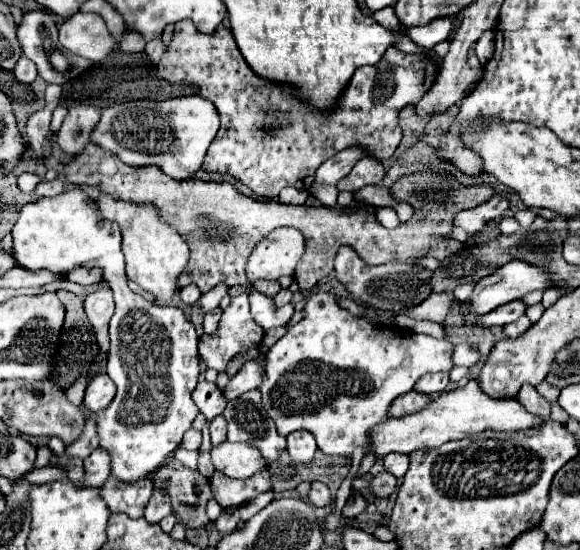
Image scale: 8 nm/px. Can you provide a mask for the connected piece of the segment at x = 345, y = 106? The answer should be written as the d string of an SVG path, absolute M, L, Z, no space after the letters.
M184 19L174 25L174 35L170 49L164 53L160 65L158 65L158 77L170 83L190 83L196 85L200 91L198 95L212 101L218 115L220 115L220 129L216 139L212 141L208 155L204 159L202 169L208 173L228 173L234 179L242 181L248 189L252 189L256 195L266 199L276 199L278 193L284 187L296 187L296 189L310 189L314 183L316 169L336 153L340 153L346 147L362 145L368 149L368 155L376 157L378 161L386 161L394 155L396 147L402 139L402 129L398 125L398 113L406 105L416 105L420 97L434 85L438 77L440 65L428 57L422 55L408 55L400 49L392 47L384 53L384 57L376 65L358 67L350 85L346 87L338 109L330 115L322 115L308 105L300 103L294 97L294 91L282 85L274 85L248 67L244 61L234 35L226 27L218 27L214 35L200 33L192 21Z

